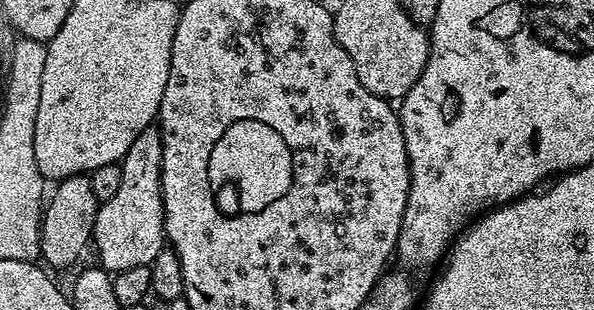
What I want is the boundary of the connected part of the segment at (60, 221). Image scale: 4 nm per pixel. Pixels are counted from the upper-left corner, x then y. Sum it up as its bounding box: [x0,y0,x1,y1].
[40,174,101,271]

